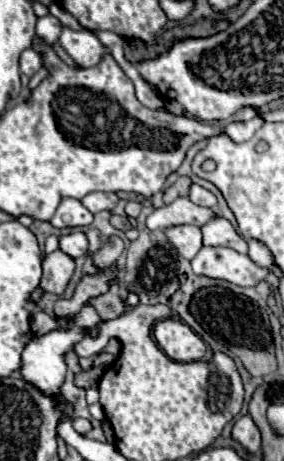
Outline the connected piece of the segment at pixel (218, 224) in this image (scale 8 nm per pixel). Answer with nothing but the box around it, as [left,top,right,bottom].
[201,218,247,254]

